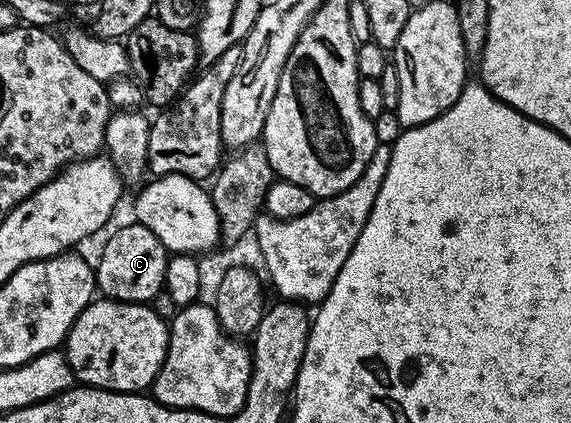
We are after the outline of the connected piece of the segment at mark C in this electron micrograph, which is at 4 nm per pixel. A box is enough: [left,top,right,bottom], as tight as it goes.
[94,222,170,304]

